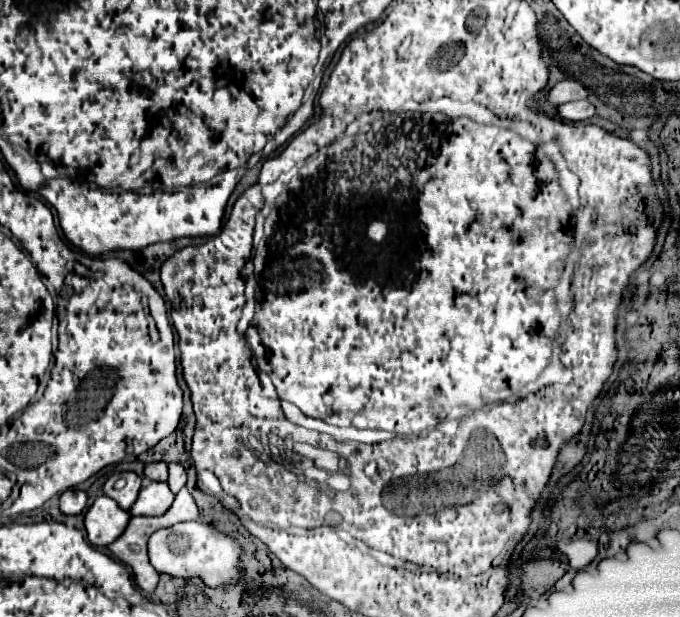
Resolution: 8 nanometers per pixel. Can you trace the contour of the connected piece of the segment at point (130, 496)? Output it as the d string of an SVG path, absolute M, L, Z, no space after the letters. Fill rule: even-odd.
M134 472L114 474L112 478L106 480L106 484L104 484L104 494L110 496L110 498L114 498L122 510L130 510L132 504L136 502L136 498L138 498L140 480L142 480L142 478L140 478L138 474L134 474ZM118 478L124 478L124 480L126 480L126 486L124 486L122 490L116 490L116 488L114 488L114 482L116 482Z

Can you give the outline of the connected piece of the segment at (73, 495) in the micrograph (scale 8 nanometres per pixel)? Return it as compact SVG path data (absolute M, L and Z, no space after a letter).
M72 488L72 490L66 490L60 496L60 510L64 514L80 514L86 508L86 502L88 502L86 492L78 490L78 488Z

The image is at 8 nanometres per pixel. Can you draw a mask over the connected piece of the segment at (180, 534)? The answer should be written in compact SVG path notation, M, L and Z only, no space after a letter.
M194 520L194 522L180 522L170 528L158 530L150 536L148 542L150 564L160 574L170 574L174 578L200 578L208 588L232 588L242 580L242 546L224 532L218 532L212 524Z

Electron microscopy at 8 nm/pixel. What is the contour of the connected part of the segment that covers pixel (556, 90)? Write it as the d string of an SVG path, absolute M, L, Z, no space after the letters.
M562 80L552 88L550 96L552 96L552 104L564 104L572 100L584 100L588 96L588 90L576 80Z

